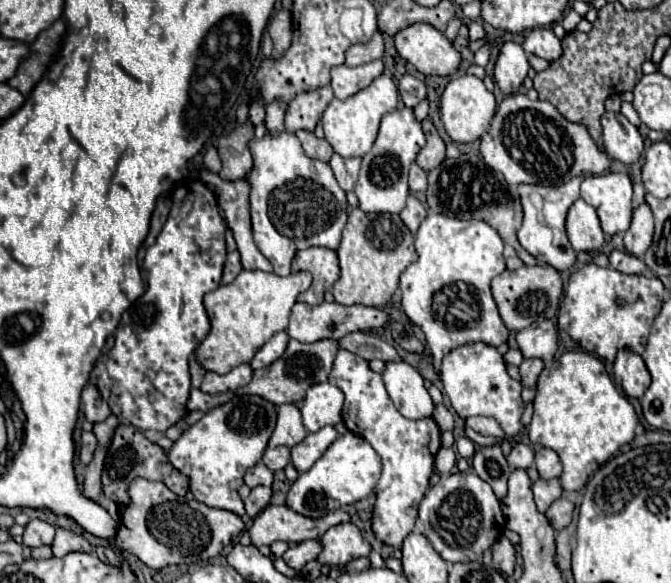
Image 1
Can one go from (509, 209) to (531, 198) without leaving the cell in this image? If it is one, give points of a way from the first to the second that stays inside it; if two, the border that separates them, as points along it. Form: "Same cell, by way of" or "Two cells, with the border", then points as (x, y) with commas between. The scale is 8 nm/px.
Two cells, with the border (517, 187), (523, 208), (523, 222), (522, 227), (517, 233), (518, 240), (522, 248), (525, 248), (532, 256), (539, 258), (547, 265)

